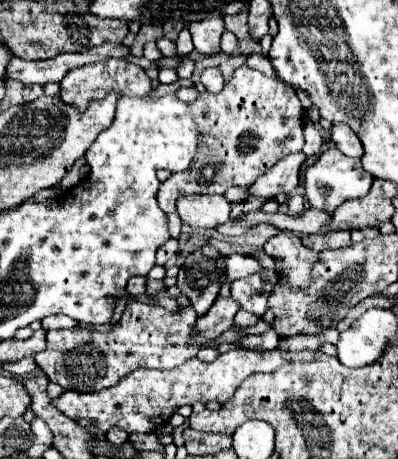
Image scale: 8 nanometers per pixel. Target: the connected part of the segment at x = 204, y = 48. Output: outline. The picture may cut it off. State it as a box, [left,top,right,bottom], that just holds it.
[190,18,226,56]

